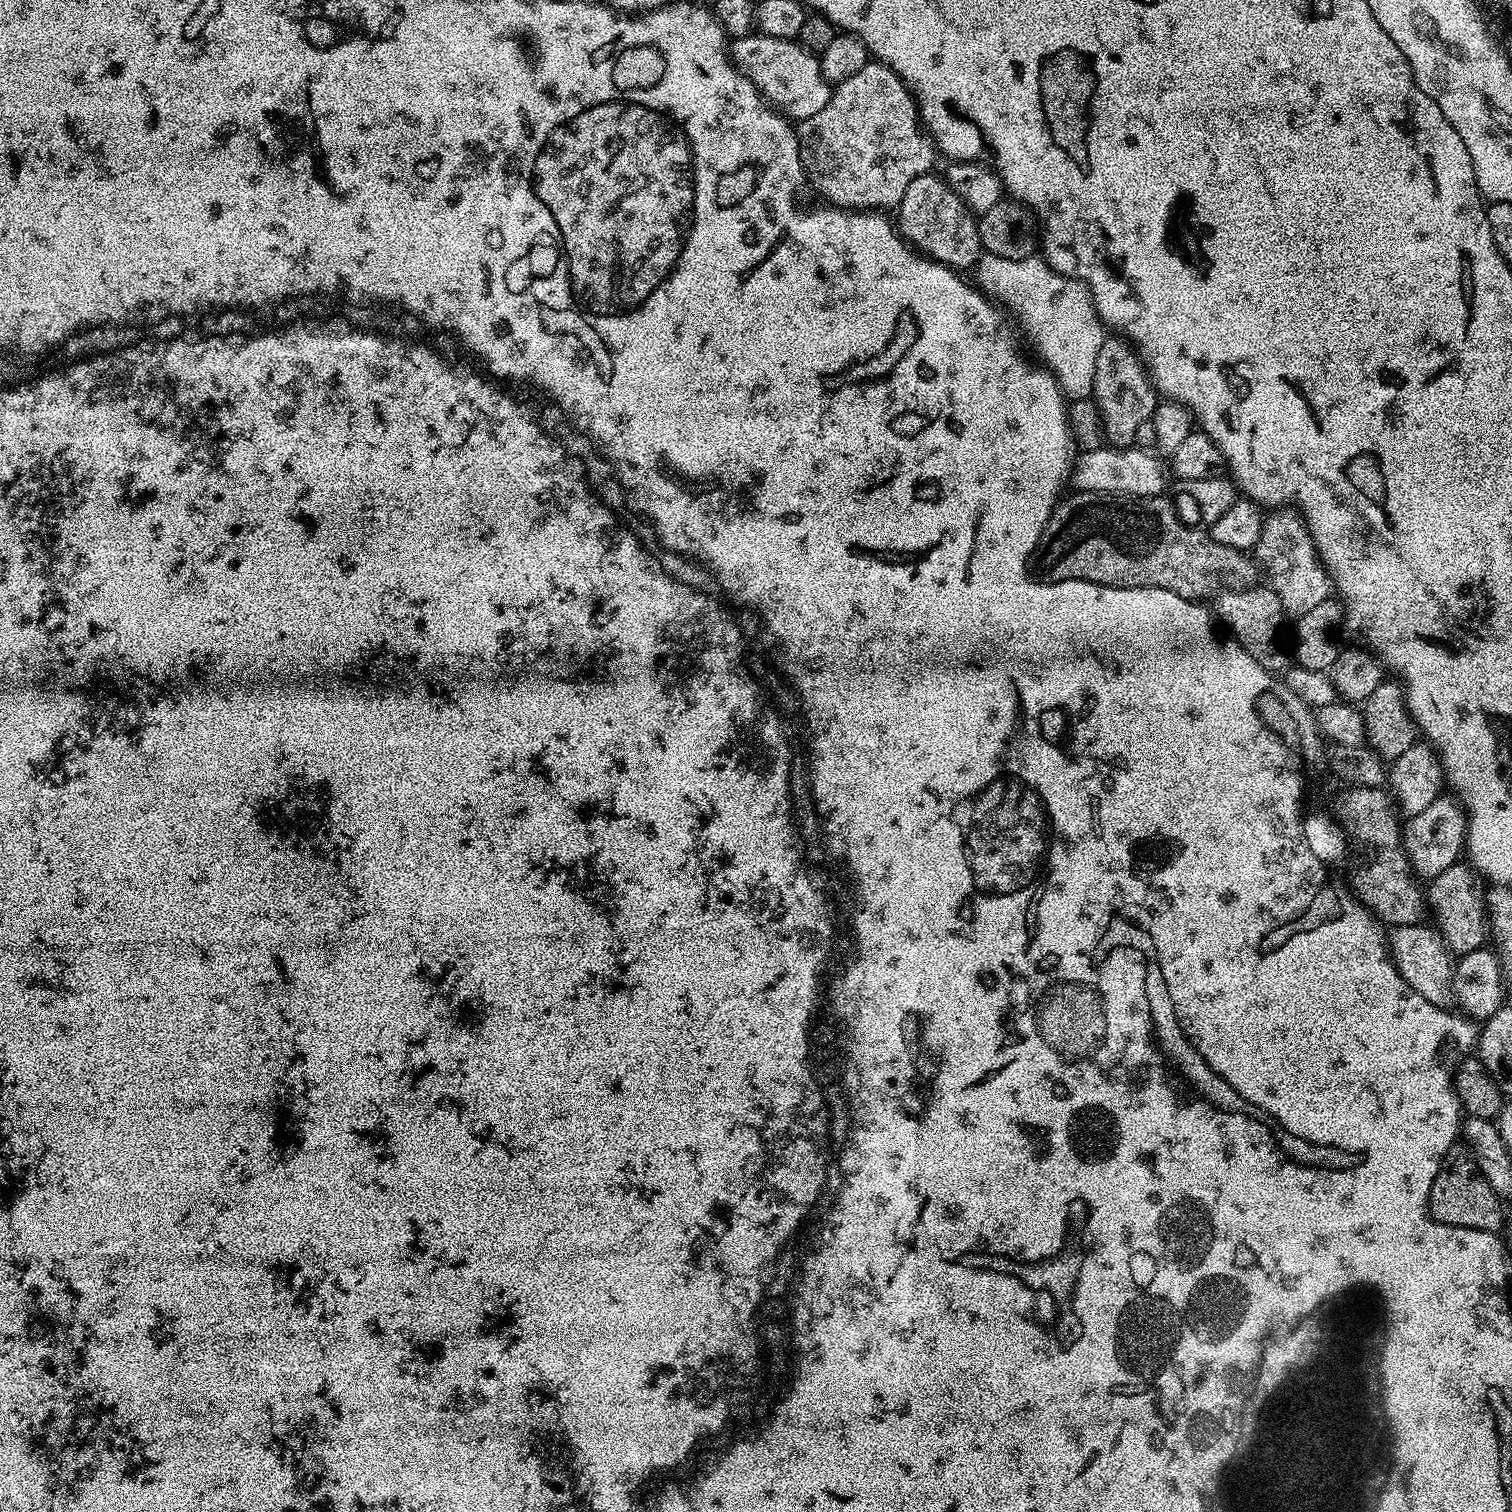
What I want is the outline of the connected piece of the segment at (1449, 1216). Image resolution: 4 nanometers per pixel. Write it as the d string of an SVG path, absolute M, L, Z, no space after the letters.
M1453 1146L1440 1163L1438 1174L1430 1186L1428 1215L1439 1224L1455 1228L1473 1228L1483 1232L1499 1233L1506 1223L1505 1205L1490 1182L1480 1173L1476 1158L1464 1146Z

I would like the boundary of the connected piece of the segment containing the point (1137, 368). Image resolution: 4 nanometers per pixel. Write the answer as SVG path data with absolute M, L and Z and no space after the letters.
M1109 335L1102 342L1102 350L1098 350L1091 399L1100 418L1103 439L1113 448L1133 447L1138 426L1152 419L1158 403L1156 387L1136 349L1119 335Z

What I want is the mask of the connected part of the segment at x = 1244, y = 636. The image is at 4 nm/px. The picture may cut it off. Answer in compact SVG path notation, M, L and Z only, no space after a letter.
M1270 586L1260 587L1221 591L1215 601L1215 615L1218 620L1220 615L1221 622L1232 631L1231 639L1242 645L1268 673L1280 674L1290 664L1289 653L1285 649L1284 653L1276 641L1280 636L1280 619L1285 619L1286 613L1278 594Z

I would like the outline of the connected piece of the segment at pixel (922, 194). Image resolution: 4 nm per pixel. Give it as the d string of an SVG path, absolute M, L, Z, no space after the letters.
M925 174L906 186L906 194L902 194L894 212L894 223L900 235L929 260L936 260L953 270L972 270L980 263L983 248L976 229L977 217L968 211L958 194L939 175Z

